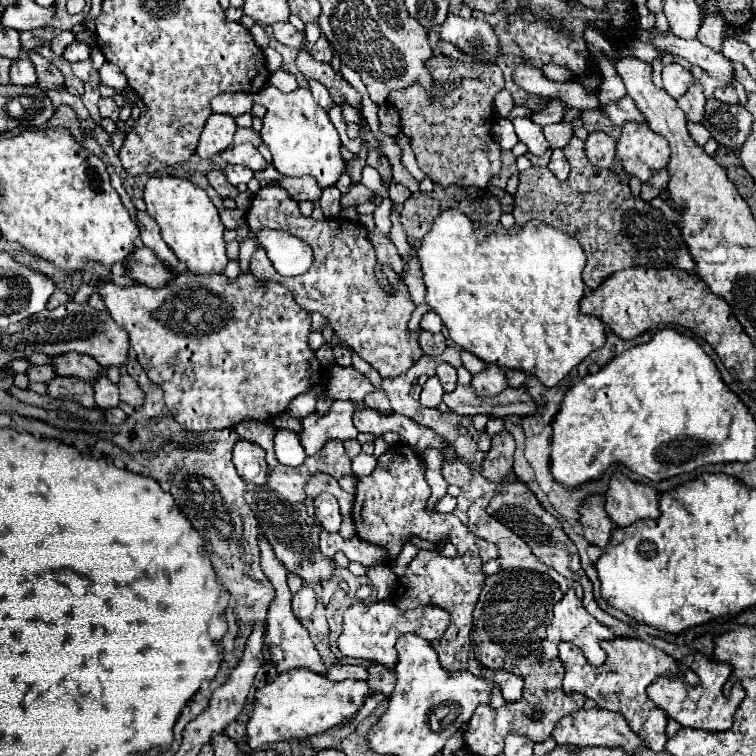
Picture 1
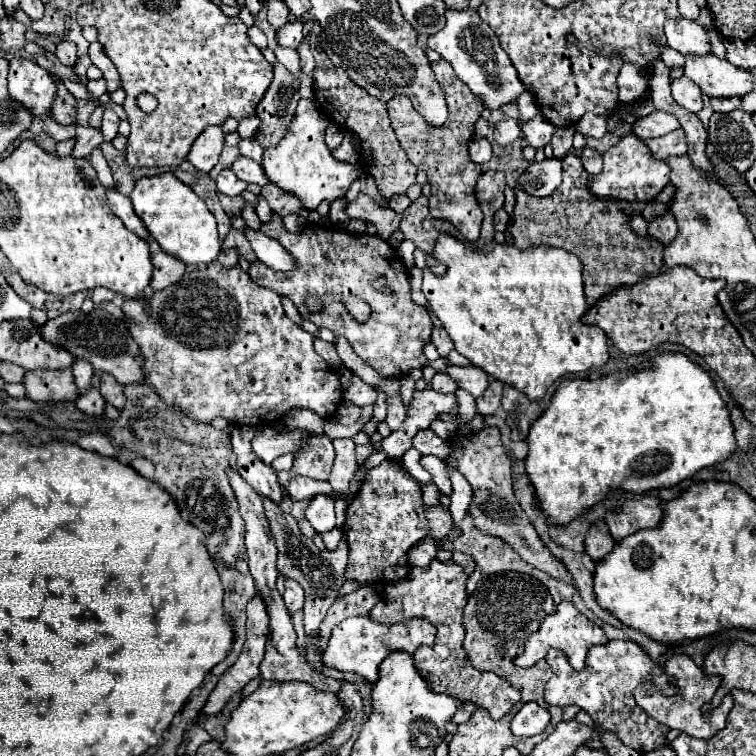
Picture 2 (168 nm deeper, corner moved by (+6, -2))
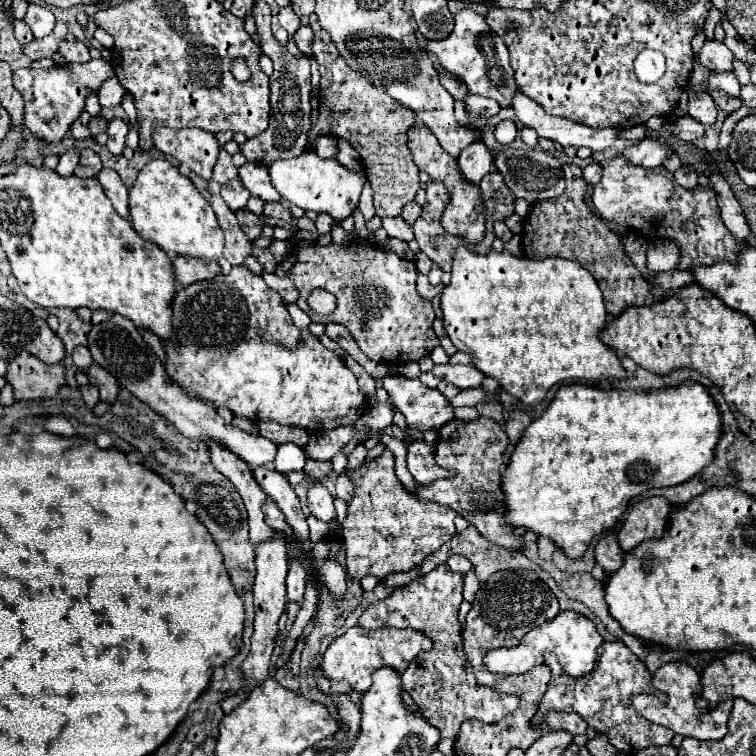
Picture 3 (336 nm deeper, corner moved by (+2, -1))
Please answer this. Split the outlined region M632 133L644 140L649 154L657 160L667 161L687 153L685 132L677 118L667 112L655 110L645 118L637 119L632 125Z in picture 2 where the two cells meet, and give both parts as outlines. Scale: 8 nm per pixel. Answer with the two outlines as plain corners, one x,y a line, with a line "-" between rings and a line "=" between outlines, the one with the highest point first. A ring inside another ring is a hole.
653,111
645,118
637,119
632,125
632,133
635,133
641,140
660,138
673,132
680,130
680,122
674,118
672,114
661,111
=
682,129
669,132
660,138
644,141
649,154
657,160
667,161
671,157
684,156
687,153
686,135

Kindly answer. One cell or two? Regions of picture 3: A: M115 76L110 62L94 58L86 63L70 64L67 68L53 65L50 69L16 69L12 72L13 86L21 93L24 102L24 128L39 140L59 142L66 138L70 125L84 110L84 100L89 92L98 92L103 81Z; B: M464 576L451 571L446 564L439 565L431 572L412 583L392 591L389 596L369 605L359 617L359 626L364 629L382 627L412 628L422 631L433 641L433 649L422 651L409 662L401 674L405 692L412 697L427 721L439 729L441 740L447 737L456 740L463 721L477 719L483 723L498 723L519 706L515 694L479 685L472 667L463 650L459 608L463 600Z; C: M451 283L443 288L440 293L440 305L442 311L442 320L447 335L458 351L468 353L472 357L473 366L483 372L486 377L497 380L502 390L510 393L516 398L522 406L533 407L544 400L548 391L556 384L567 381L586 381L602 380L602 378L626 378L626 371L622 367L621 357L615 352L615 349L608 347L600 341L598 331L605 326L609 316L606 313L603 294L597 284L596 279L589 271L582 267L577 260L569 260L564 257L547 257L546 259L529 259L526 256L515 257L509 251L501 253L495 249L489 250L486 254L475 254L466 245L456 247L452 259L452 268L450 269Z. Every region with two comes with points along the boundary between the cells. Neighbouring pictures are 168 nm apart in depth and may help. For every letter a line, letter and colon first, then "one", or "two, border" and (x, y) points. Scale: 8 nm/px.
A: one
B: one
C: one

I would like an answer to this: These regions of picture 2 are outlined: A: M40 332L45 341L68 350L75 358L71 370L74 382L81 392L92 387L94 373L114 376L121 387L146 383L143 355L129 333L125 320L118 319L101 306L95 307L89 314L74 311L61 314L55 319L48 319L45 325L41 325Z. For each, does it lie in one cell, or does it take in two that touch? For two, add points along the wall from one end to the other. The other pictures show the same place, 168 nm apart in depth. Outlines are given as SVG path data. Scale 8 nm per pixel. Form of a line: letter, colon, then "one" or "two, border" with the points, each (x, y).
A: two, border (75, 358), (83, 357), (89, 362), (95, 372)

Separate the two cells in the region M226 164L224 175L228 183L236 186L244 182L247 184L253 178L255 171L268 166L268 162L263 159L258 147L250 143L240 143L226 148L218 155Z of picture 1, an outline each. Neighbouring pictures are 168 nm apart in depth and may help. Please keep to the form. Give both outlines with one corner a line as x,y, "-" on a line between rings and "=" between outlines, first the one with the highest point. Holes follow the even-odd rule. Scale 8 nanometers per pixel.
240,143
226,148
218,155
226,165
243,165
258,171
266,168
268,162
263,159
258,147
250,143
=
226,165
224,168
224,175
227,177
228,183
236,186
244,182
247,184
253,178
254,171
249,167
244,167
243,165

